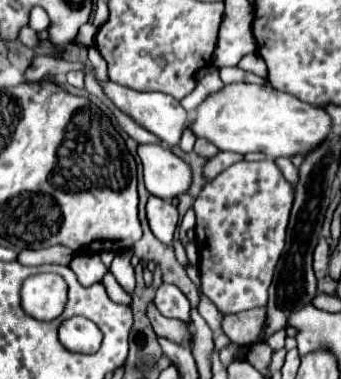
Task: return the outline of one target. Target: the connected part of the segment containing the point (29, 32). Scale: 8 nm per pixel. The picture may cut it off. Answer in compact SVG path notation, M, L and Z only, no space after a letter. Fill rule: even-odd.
M25 25L23 29L19 29L19 41L29 49L33 49L37 45L37 33L29 25Z

